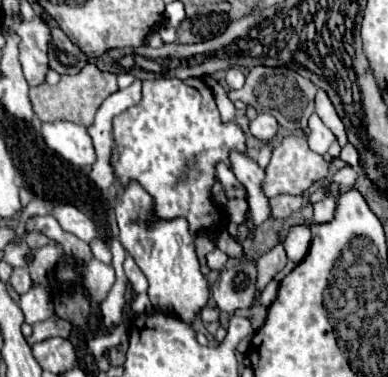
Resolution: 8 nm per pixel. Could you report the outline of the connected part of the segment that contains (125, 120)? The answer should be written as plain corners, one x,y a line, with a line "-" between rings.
189,77
189,79
153,79
153,81
143,81
143,99
137,107
131,107
127,109
125,113
117,115
113,119
113,139
115,139
115,145
113,145
113,153
111,153
111,167
113,167
113,173
119,181
121,187
127,187
131,181
137,181
151,197
153,197
153,203
155,203
155,217
157,219
175,219
175,217
183,217
189,221
189,233
191,235
197,235
201,231
205,233
217,233
219,231
219,225
223,223
225,219
225,213
221,211
219,205
213,203
213,195
211,195
211,189
213,185
217,183
217,163
227,163
231,167
231,161
229,161
229,155
233,151
239,151
239,153
247,153
247,143
245,143
245,133
241,131
241,127
235,123
235,121
229,121
229,123
223,123
221,121
221,115
219,115
219,109
215,105
215,97
213,97
213,91
211,87
203,81
203,79
195,79
195,77

